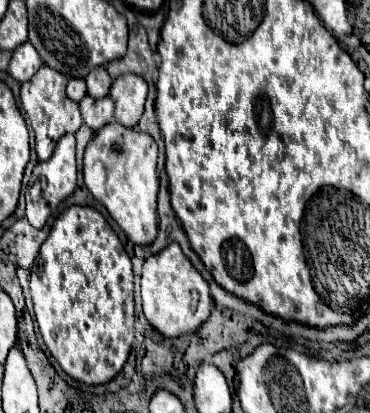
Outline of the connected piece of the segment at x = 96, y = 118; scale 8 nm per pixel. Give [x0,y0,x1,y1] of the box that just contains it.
[80,96,114,130]

